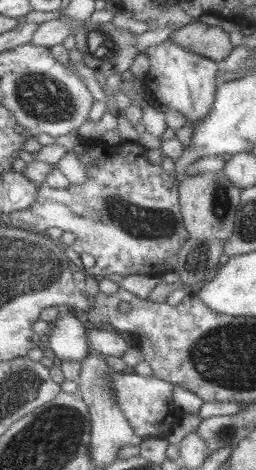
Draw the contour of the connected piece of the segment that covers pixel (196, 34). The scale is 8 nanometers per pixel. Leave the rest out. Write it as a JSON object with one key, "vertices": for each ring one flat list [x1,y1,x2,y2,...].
{"vertices":[[194,21,175,29,169,36,169,40,173,40,184,50,197,52,216,62,226,60,234,49,230,34,220,25,208,26,200,21]]}

